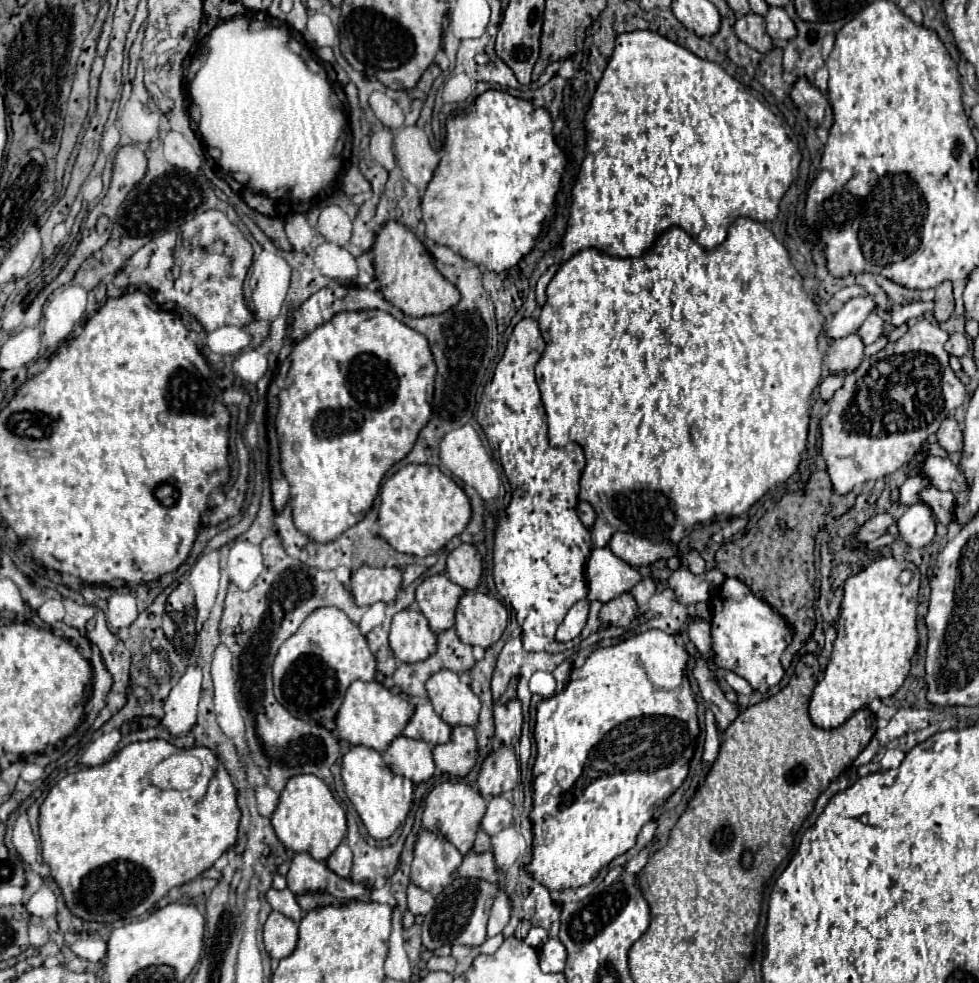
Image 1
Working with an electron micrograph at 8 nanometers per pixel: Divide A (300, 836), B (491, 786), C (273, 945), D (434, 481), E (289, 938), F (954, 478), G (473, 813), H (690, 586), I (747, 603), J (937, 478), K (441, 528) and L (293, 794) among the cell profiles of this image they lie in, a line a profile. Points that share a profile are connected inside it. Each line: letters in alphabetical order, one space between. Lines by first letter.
A L
B
C E
D K
F J
G
H
I

